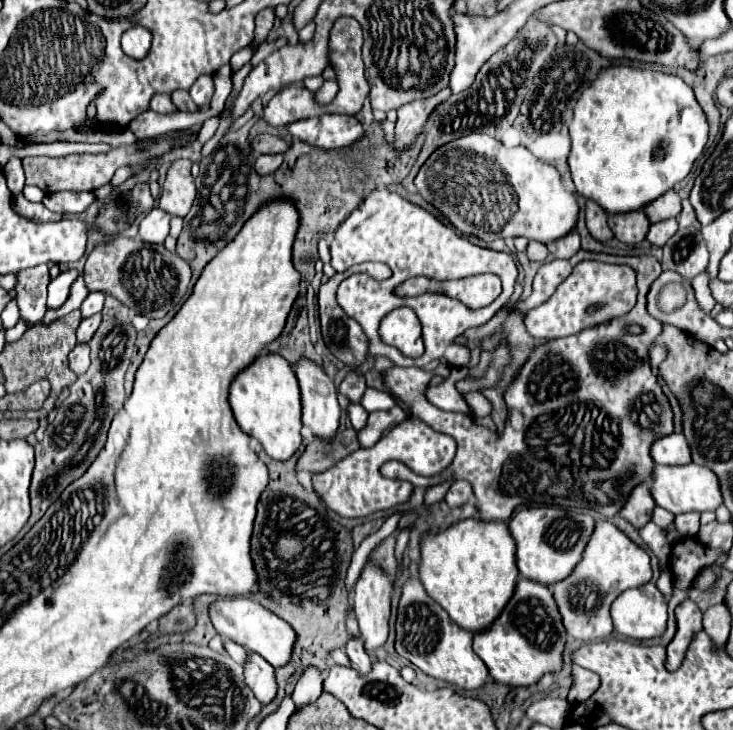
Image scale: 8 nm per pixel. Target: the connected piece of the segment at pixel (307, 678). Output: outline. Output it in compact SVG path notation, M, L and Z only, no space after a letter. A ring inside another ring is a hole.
M307 667L303 671L303 675L299 677L295 691L293 691L295 705L301 707L307 703L315 703L315 699L319 699L321 691L323 691L323 681L325 681L323 671L319 671L317 667Z

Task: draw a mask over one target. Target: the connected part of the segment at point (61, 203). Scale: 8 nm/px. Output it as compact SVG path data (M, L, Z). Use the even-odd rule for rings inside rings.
M59 191L59 193L47 193L43 197L43 205L51 211L63 213L63 215L79 215L83 213L91 203L95 201L93 193L75 193L75 191Z

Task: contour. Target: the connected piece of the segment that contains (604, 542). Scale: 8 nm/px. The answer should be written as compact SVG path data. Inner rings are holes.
M597 519L591 539L573 573L567 579L549 585L549 589L553 589L553 599L563 617L567 635L579 641L597 641L609 637L613 633L613 623L609 615L611 603L625 589L639 587L651 581L653 573L649 561L651 561L649 555L639 545L635 545L629 537L625 537L623 531L619 531L609 521ZM589 601L601 601L601 603L589 613Z

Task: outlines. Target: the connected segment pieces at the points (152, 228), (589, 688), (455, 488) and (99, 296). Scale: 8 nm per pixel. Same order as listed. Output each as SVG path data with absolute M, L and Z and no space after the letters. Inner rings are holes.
M155 207L147 217L143 217L139 227L139 237L147 243L163 243L165 237L169 235L169 221L171 215Z
M573 665L573 685L569 689L569 695L567 695L567 701L585 701L589 699L601 685L601 679L597 673L593 671L587 671L579 665Z
M459 479L459 481L455 481L455 483L451 485L449 493L445 495L445 501L447 501L447 505L449 505L449 507L461 507L461 505L465 505L465 503L469 501L469 497L471 497L471 495L473 495L471 483L467 483L467 481Z
M89 293L89 297L81 305L81 315L83 317L91 317L95 313L101 313L103 301L105 301L105 295L103 293Z

